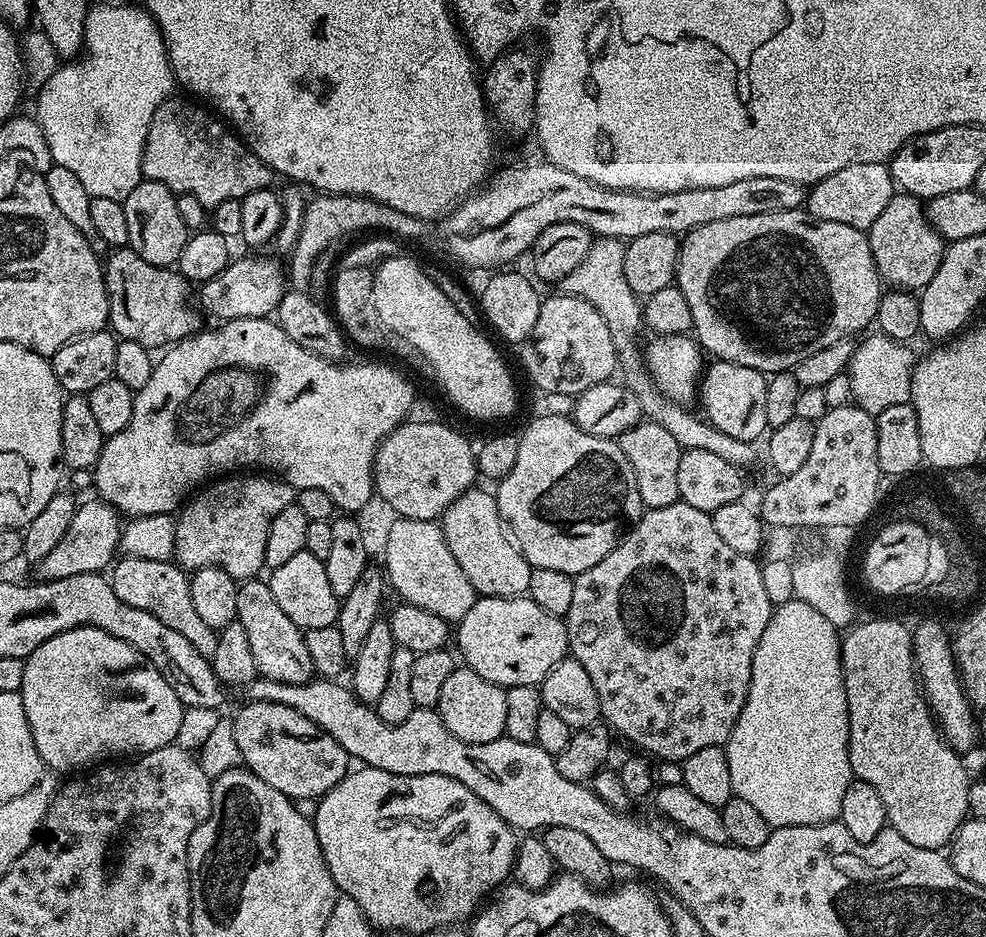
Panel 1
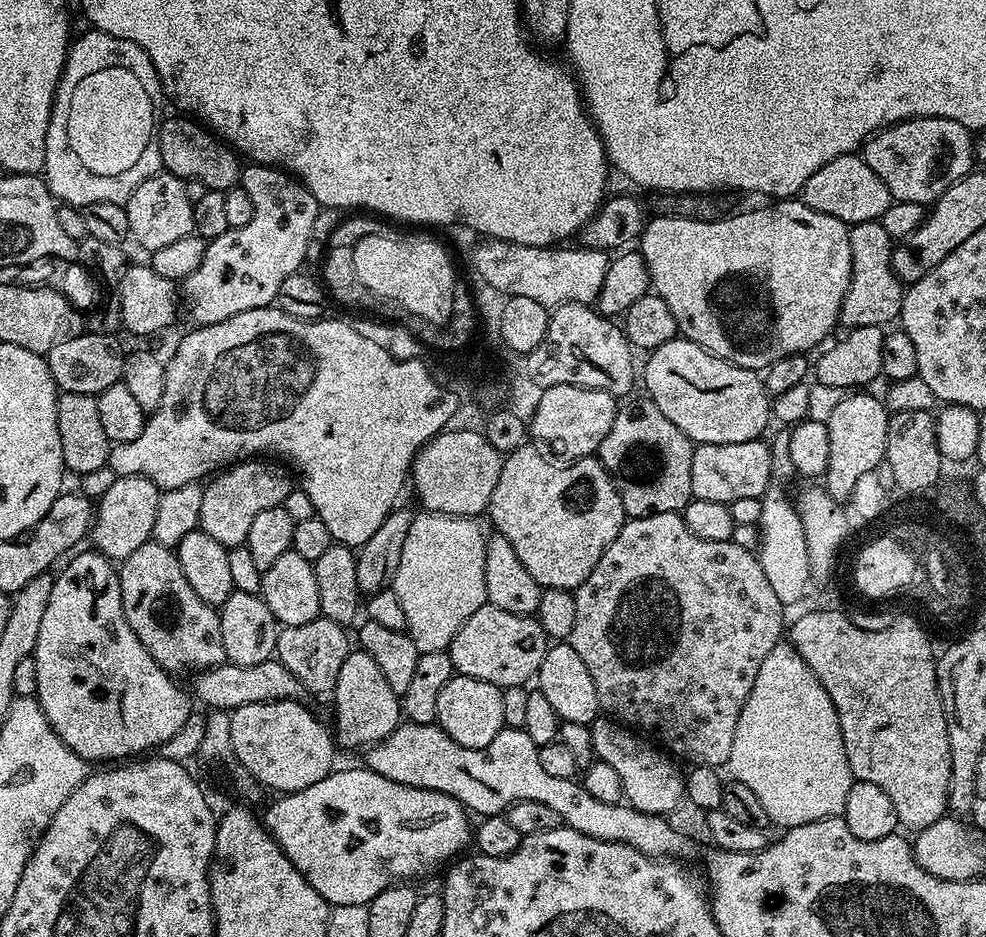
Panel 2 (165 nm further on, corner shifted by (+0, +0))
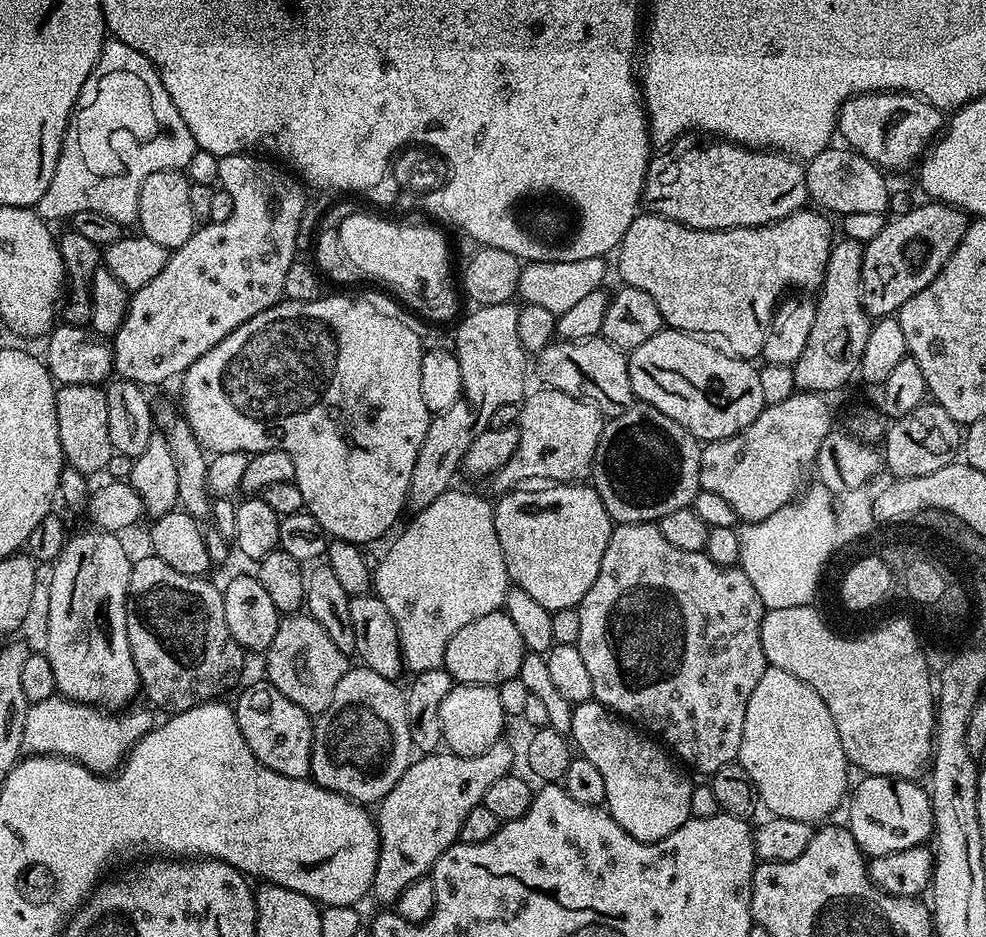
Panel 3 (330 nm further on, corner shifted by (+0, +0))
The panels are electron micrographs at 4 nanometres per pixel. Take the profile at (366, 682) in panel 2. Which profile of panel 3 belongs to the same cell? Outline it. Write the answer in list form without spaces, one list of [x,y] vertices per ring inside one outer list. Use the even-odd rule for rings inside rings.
[[[349,667],[348,672],[342,674],[342,682],[334,686],[330,706],[315,717],[311,779],[320,788],[342,794],[347,800],[372,806],[394,790],[413,759],[401,685],[382,678],[382,674],[374,674],[369,668]]]

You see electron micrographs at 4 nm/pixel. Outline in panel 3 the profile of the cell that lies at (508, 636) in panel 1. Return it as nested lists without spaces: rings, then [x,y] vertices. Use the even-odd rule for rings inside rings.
[[[503,611],[482,614],[474,618],[454,638],[450,638],[450,646],[446,646],[444,668],[458,684],[490,684],[499,686],[507,680],[517,679],[524,661],[526,649],[514,622]]]

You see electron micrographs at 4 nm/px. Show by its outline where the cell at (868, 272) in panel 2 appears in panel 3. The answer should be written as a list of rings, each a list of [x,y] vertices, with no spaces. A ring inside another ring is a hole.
[[[840,238],[832,245],[824,280],[815,297],[814,326],[802,350],[802,358],[798,358],[798,362],[792,365],[794,382],[801,392],[836,392],[852,375],[857,375],[860,359],[866,350],[866,338],[872,333],[873,325],[860,303],[863,257],[864,249],[856,240]]]

